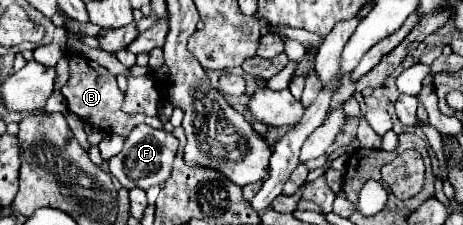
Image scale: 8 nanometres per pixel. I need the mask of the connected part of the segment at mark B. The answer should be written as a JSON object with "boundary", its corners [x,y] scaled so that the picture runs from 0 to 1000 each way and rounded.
{"boundary":[[[151,240],[151,347],[130,391],[130,409],[138,418],[138,436],[147,453],[147,480],[156,498],[164,498],[164,516],[173,516],[181,542],[190,542],[199,560],[212,560],[225,587],[238,587],[242,578],[246,596],[276,604],[281,578],[305,547],[333,560],[333,569],[350,569],[346,524],[324,524],[324,516],[305,502],[268,507],[259,489],[263,480],[263,453],[268,453],[268,409],[255,391],[251,338],[238,329],[216,284],[199,276],[199,267],[186,267],[186,258],[173,258],[173,249],[156,249]]]}

